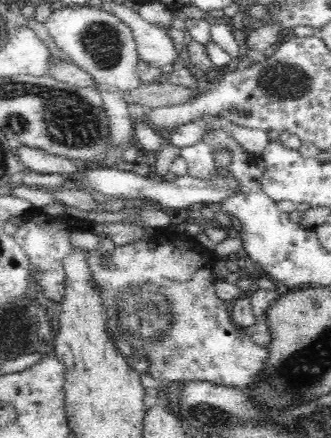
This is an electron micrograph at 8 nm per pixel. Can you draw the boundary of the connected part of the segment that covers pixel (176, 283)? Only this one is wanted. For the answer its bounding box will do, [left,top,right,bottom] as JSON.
[88,225,269,389]

